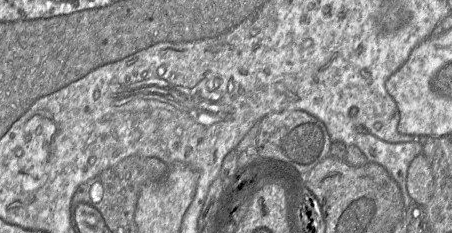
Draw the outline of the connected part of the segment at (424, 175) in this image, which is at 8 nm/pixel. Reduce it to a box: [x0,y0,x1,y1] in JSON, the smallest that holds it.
[407,153,433,205]

